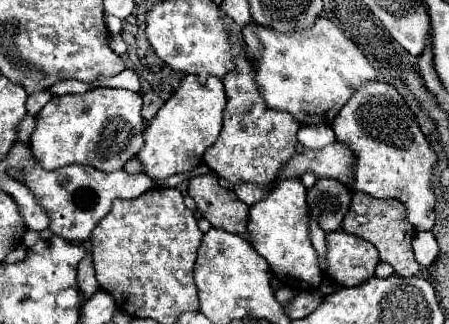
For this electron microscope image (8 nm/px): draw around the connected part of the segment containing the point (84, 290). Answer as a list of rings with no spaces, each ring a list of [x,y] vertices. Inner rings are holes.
[[[85,241],[87,247],[87,257],[79,263],[79,275],[77,275],[77,287],[81,293],[81,307],[85,303],[85,297],[93,297],[99,291],[99,283],[95,279],[95,271],[93,271],[93,261],[91,261],[91,243]]]

